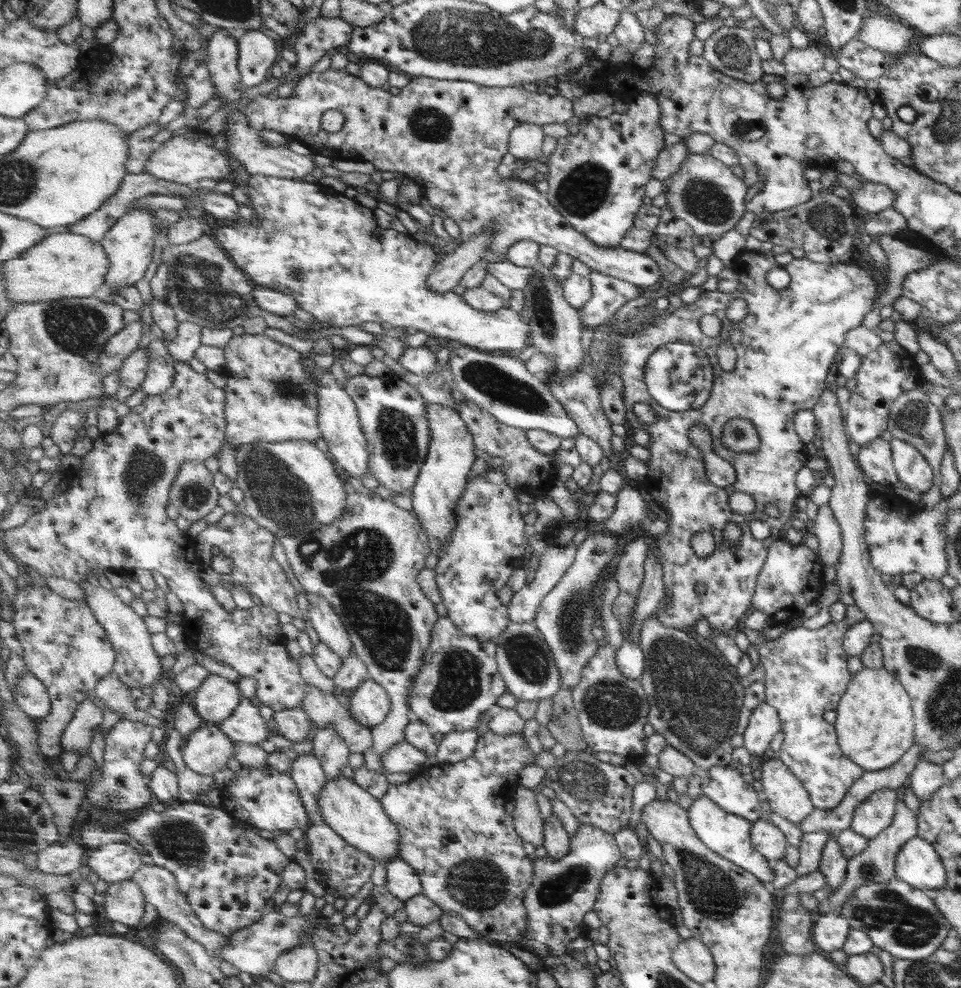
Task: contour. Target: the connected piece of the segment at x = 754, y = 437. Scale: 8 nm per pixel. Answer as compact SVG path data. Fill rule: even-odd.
M731 418L723 427L722 447L735 452L758 450L760 437L757 428L749 418Z

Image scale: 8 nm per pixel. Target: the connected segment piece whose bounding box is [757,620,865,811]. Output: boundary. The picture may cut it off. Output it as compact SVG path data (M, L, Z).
M845 620L830 621L825 626L813 630L788 626L778 638L757 646L760 661L766 671L763 680L765 702L777 710L780 730L784 733L784 740L782 740L777 756L804 785L814 808L824 811L836 809L836 806L842 803L844 795L850 790L852 784L865 772L863 768L843 755L837 743L835 725L824 719L824 712L836 710L841 696L853 678L848 671L847 654L843 647L843 636L847 627Z

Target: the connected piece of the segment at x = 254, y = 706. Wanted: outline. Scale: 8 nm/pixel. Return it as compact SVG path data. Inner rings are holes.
M242 695L242 702L234 714L218 725L235 742L262 744L270 735L277 733L277 729L268 724L268 720L260 714L260 704Z

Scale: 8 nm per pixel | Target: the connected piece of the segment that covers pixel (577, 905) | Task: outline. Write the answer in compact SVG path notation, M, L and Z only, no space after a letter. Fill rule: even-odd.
M586 824L580 827L580 832L571 837L572 850L562 859L550 856L538 858L535 861L536 880L527 892L525 903L529 912L529 934L550 948L551 954L564 954L566 948L572 940L587 936L591 931L586 925L586 914L595 910L596 903L599 902L603 880L606 875L614 870L616 864L622 860L622 851L614 841L614 833L606 832L603 828L598 828L595 824Z

